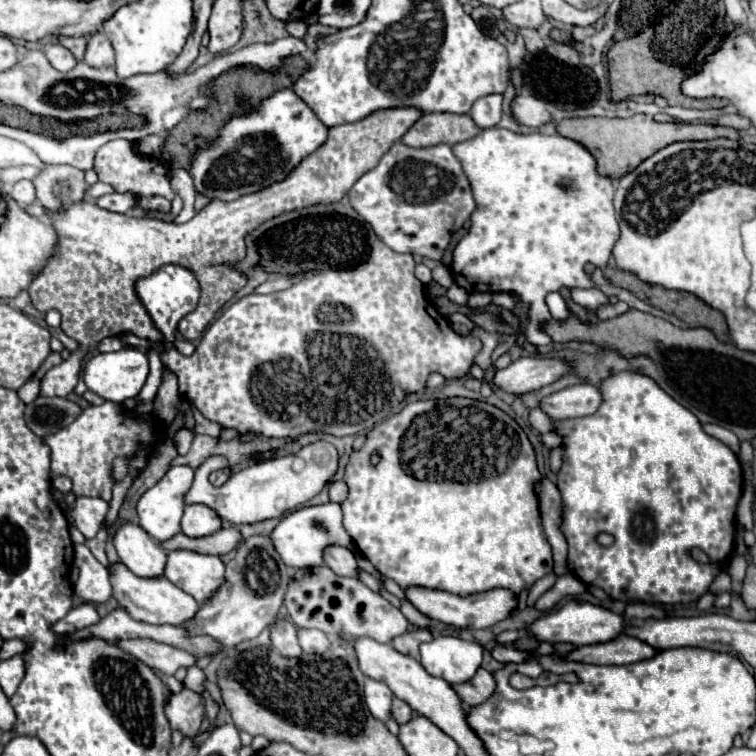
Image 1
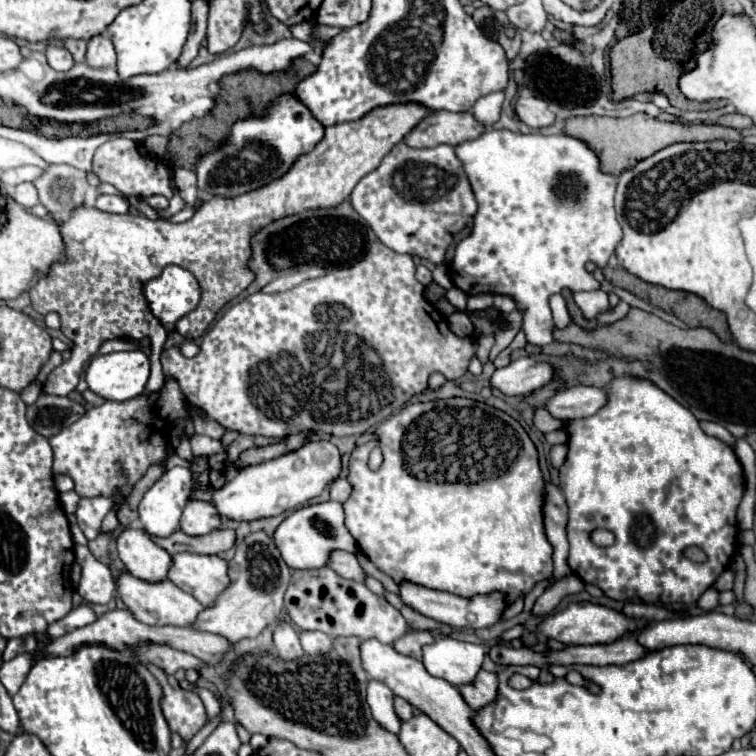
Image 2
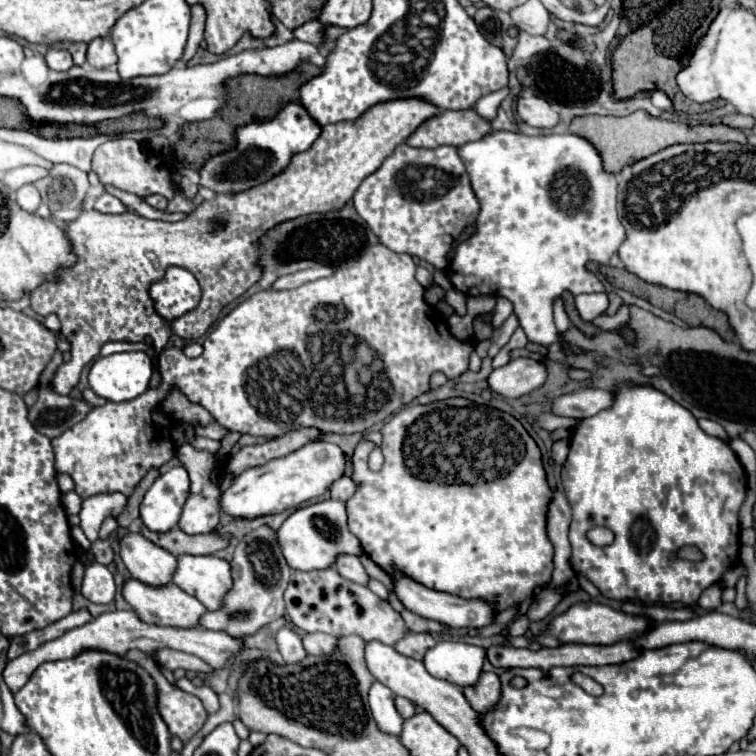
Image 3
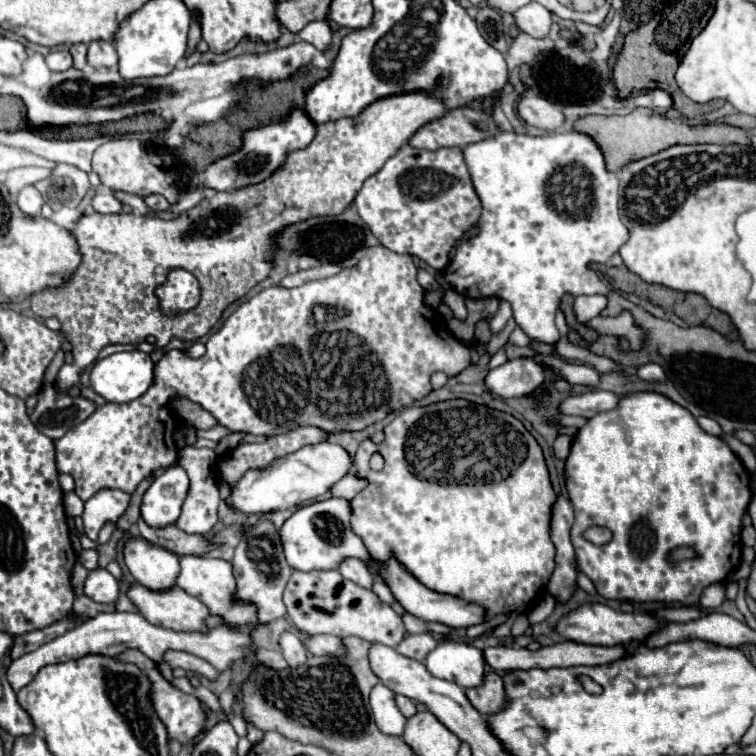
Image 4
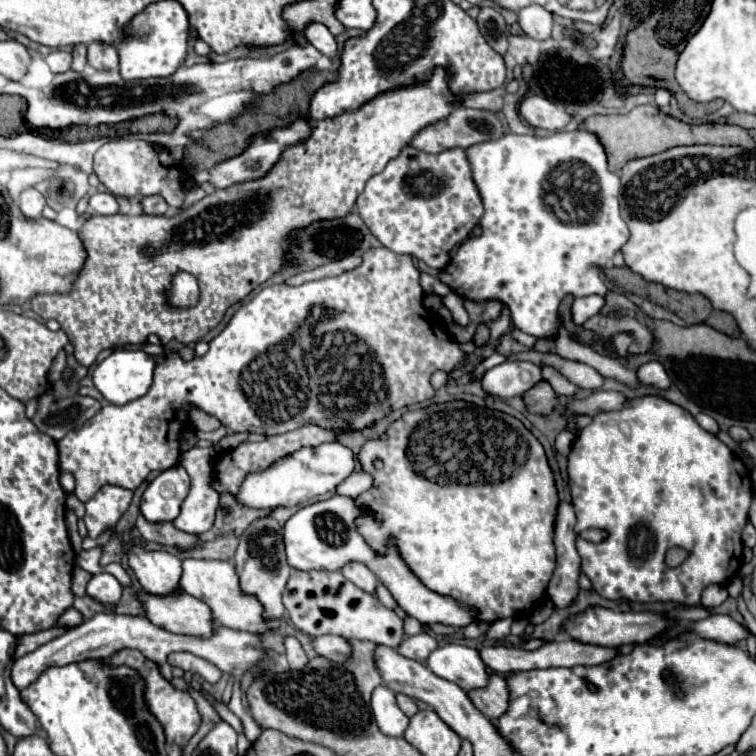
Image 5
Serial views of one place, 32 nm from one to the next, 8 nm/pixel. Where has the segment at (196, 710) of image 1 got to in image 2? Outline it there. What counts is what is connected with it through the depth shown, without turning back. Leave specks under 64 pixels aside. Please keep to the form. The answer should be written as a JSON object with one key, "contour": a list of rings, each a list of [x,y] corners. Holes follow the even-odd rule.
{"contour":[[[146,664],[146,668],[156,676],[162,686],[162,712],[170,730],[178,732],[182,740],[188,742],[208,720],[202,700],[194,692],[172,688],[166,680],[166,674],[154,664]]]}

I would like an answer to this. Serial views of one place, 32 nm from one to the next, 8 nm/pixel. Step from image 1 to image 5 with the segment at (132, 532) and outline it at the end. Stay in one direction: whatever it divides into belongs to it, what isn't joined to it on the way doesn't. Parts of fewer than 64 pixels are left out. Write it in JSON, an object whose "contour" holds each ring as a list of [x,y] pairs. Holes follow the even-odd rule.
{"contour":[[[142,546],[128,550],[128,564],[138,582],[152,596],[172,596],[180,592],[182,562],[168,552],[148,552]]]}

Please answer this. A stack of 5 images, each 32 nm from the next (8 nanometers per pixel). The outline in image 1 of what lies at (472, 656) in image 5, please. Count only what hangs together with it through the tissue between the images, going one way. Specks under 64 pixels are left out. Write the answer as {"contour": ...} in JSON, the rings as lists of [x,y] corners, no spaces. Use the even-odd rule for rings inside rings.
{"contour":[[[440,636],[420,646],[420,662],[428,674],[444,678],[450,684],[472,680],[480,668],[484,646],[454,636]]]}

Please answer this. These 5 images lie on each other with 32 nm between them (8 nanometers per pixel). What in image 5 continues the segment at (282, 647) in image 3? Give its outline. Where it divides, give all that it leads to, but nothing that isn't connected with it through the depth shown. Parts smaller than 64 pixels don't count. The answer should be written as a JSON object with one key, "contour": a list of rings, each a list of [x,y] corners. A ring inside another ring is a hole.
{"contour":[[[284,638],[284,642],[286,642],[286,658],[290,662],[290,670],[292,672],[302,672],[308,658],[306,658],[300,642],[296,638]]]}

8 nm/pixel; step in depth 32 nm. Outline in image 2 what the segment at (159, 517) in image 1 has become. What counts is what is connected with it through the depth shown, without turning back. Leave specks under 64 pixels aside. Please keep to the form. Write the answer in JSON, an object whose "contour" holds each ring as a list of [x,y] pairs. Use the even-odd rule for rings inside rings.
{"contour":[[[174,466],[144,494],[138,512],[144,530],[152,536],[170,536],[178,530],[182,508],[192,492],[192,476],[186,466]]]}

